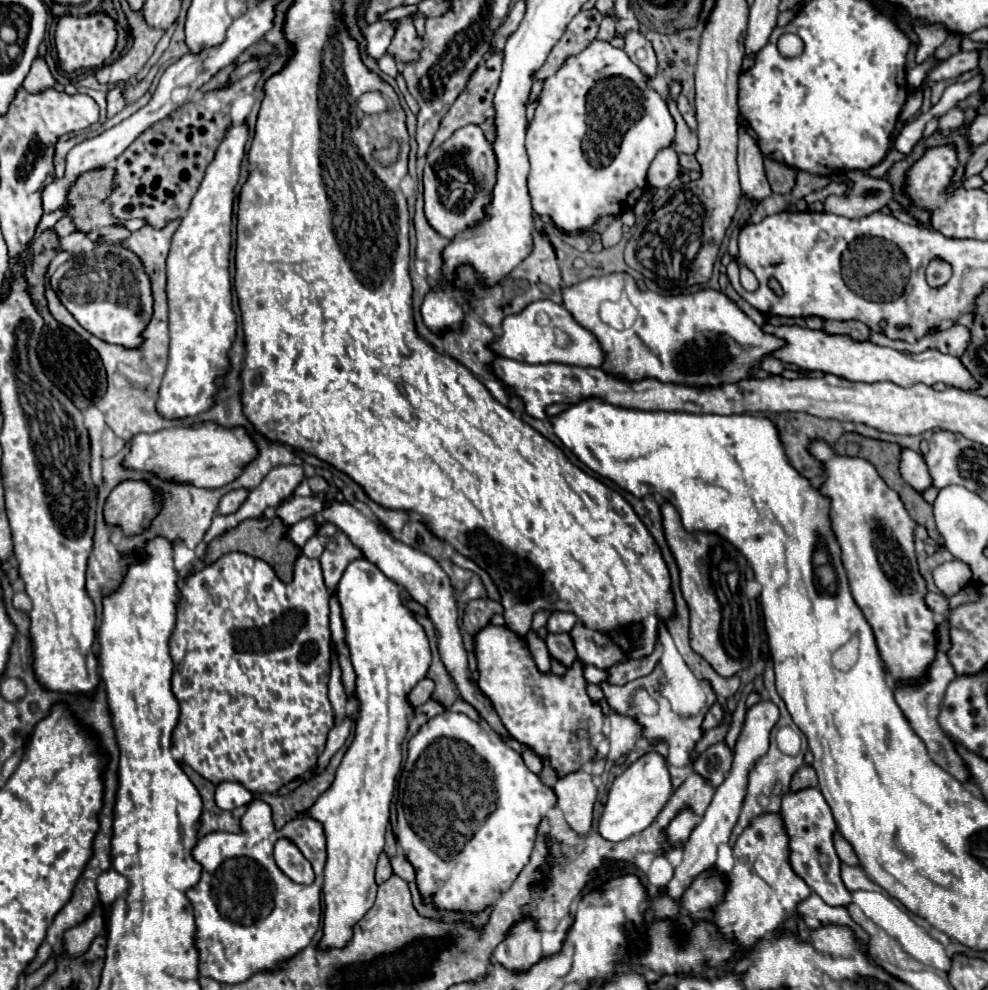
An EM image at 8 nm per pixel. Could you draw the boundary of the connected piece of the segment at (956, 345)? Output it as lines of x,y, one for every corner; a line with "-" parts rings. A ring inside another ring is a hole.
952,326
948,330
940,330
936,334
926,334
914,344
914,348
936,348
950,356
962,356
970,342
970,330
966,326
-
924,344
924,346
920,346

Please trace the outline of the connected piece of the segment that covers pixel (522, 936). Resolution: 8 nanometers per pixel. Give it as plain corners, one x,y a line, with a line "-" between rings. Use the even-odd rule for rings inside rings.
532,920
516,924
510,936
500,942
492,954
492,962
508,968
510,972
528,972
528,968
532,968
532,964
538,964
542,958
540,932

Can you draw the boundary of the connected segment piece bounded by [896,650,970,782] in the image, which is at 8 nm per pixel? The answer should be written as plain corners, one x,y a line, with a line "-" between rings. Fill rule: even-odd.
938,650
938,656
936,656
936,660
934,660
934,664
932,664
932,668
930,668
930,672
928,672
926,682
924,682
922,686
896,686
896,702
898,702
898,706
902,708
902,712
904,712
906,720
910,722
912,730
914,730
914,732
922,738
922,742
926,744
928,754
932,756
932,760
934,760
940,768
944,768
946,772
950,772
956,780
966,782
966,780
970,778
970,774
968,774
968,770
966,770
962,758
960,758
958,752
954,750
952,740
942,732
942,728
940,728
940,724
938,724
940,702
942,702
942,698
944,698
946,686
950,684
950,680
952,680
954,676
956,676
956,672
954,672
954,668
952,668
952,664
950,664
950,660
948,660
948,654
942,652
942,650

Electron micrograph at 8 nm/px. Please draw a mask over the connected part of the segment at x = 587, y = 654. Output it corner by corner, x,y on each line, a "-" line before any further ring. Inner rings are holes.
580,622
576,624
576,628
570,630
570,638
572,638
576,654
578,654
576,658
582,664
590,664
600,670
608,670
610,666
624,660
622,650
612,642
612,638
608,634
590,630
590,628
582,626

